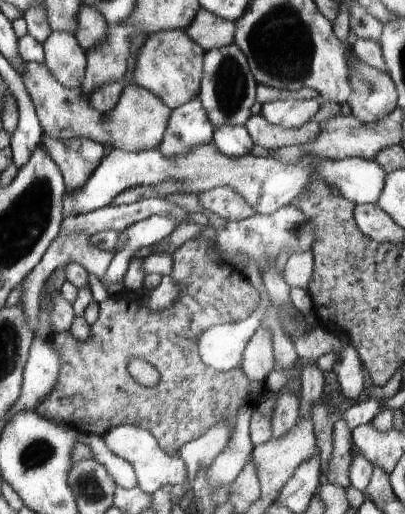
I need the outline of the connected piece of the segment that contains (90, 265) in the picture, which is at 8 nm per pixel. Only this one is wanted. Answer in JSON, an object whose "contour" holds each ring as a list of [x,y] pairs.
{"contour":[[[124,231],[118,234],[118,243],[112,251],[103,251],[97,249],[90,241],[87,234],[68,234],[67,236],[57,236],[55,241],[48,247],[48,250],[44,253],[42,259],[36,268],[26,277],[24,285],[24,294],[20,300],[21,307],[24,311],[25,322],[33,333],[33,339],[37,336],[37,324],[38,324],[38,313],[39,313],[39,298],[41,290],[43,289],[45,282],[53,275],[54,271],[62,268],[69,262],[75,262],[76,264],[82,265],[86,272],[97,277],[98,280],[104,280],[108,267],[115,255],[122,251],[126,243],[126,233]]]}

